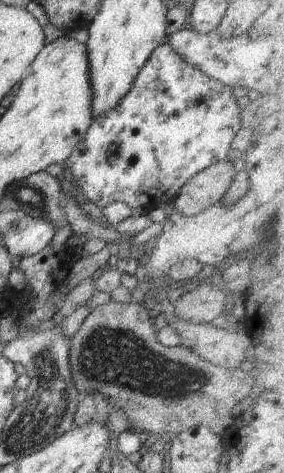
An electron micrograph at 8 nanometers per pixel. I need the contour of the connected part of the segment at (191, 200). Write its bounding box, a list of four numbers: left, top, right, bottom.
[171,159,235,216]

